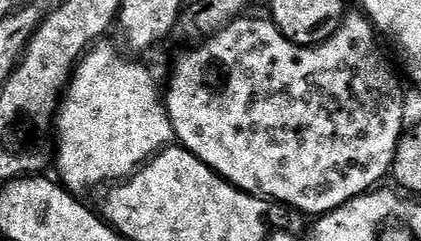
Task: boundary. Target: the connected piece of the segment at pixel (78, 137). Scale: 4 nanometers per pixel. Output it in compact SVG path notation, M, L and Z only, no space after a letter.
M97 42L79 61L55 118L57 176L71 191L90 189L105 181L117 183L175 140L153 75L144 66L121 57L108 42Z

